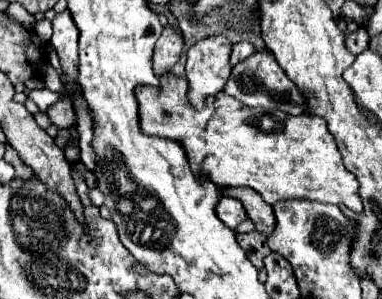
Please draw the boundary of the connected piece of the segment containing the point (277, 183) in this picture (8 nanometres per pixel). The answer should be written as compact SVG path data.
M163 73L159 87L135 87L139 127L145 135L181 143L191 171L197 177L205 175L217 189L251 187L269 205L281 199L313 199L345 205L355 213L363 209L359 183L355 175L345 169L325 119L305 113L291 117L281 111L247 107L224 91L206 97L205 107L197 111L189 103L187 91L177 91L177 87L185 89L185 81L175 81L173 73Z

